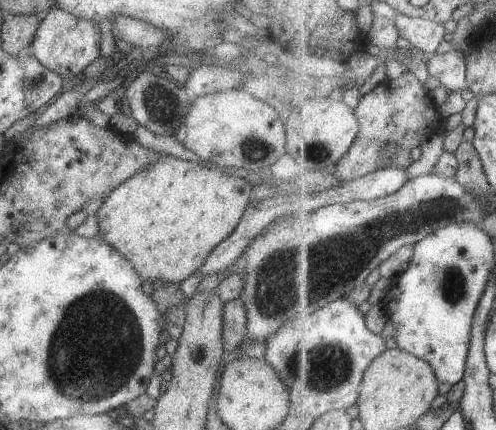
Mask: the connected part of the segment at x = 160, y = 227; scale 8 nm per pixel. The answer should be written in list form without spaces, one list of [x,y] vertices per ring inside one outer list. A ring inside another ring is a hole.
[[[164,153],[162,158],[159,158],[151,166],[138,171],[134,176],[126,179],[119,187],[116,187],[107,197],[102,201],[96,213],[96,220],[98,221],[97,239],[108,243],[113,249],[116,249],[125,259],[128,259],[139,274],[142,280],[149,279],[149,281],[162,281],[164,284],[180,284],[188,277],[195,274],[200,266],[205,263],[205,260],[210,256],[210,253],[222,242],[228,235],[235,231],[237,224],[241,221],[242,215],[246,210],[247,204],[253,199],[254,189],[247,178],[231,177],[223,172],[223,169],[208,165],[207,163],[197,163],[185,161],[182,159],[175,159],[173,155]]]

